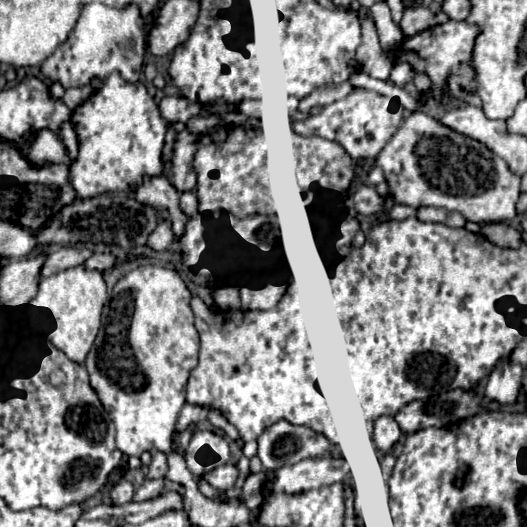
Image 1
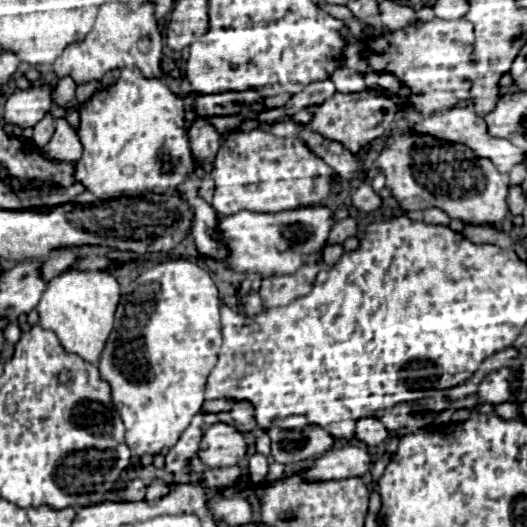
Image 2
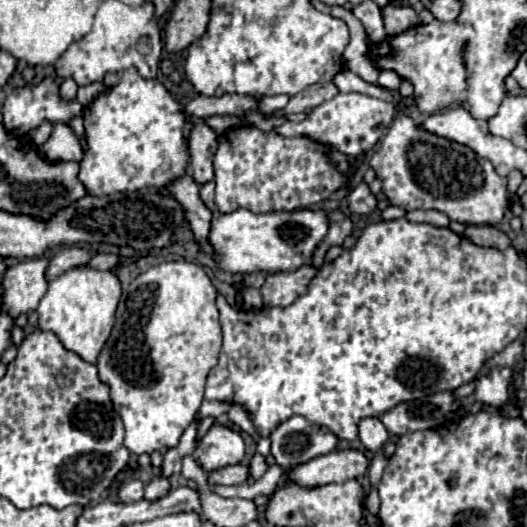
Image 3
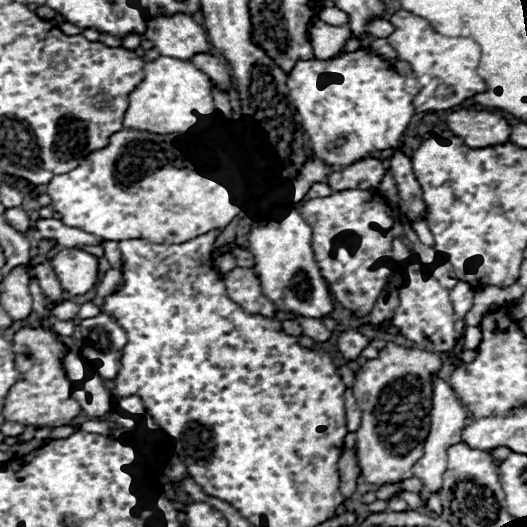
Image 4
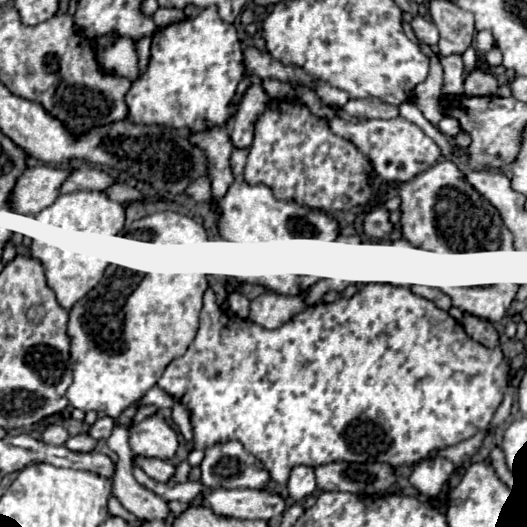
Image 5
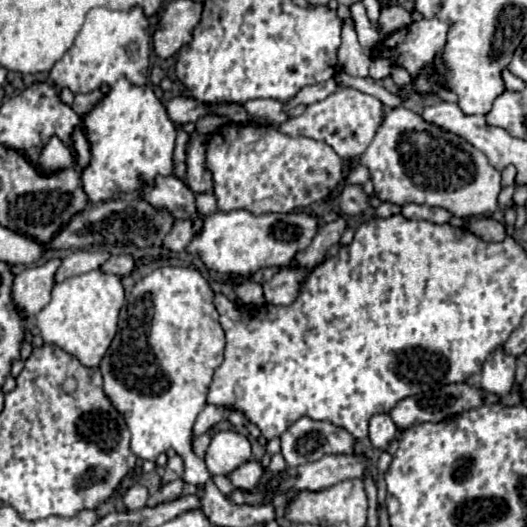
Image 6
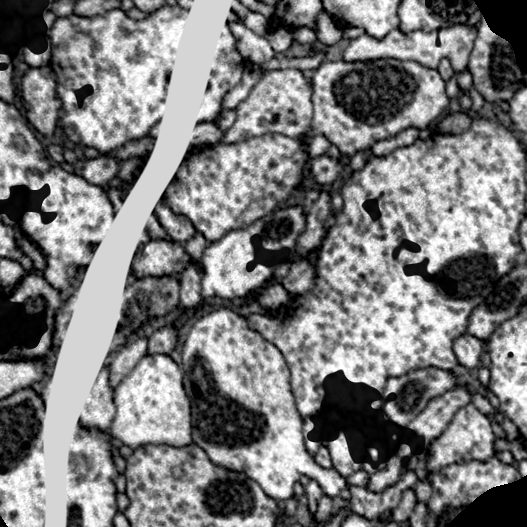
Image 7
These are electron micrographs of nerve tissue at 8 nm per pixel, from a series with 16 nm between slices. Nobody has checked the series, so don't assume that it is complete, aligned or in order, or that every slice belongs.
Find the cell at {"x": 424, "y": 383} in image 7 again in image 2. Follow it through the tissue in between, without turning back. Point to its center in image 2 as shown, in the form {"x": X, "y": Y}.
{"x": 294, "y": 441}

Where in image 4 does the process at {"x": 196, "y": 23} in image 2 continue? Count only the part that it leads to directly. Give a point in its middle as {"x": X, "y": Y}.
{"x": 480, "y": 129}

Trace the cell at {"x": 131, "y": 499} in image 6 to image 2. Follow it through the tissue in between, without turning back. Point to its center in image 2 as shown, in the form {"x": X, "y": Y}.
{"x": 135, "y": 492}

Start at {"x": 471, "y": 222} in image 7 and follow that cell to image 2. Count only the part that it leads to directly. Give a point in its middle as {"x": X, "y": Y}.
{"x": 412, "y": 313}

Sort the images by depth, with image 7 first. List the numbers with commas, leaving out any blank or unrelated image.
7, 6, 1, 5, 3, 4, 2

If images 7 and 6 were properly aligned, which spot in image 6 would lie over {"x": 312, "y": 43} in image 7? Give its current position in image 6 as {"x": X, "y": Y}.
{"x": 404, "y": 84}

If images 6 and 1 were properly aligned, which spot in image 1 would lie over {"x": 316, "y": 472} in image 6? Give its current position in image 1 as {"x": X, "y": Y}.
{"x": 293, "y": 476}

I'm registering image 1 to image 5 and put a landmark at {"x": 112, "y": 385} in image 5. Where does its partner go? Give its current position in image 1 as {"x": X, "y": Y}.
{"x": 151, "y": 419}

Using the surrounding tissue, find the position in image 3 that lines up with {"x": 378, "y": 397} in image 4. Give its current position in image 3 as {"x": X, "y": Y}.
{"x": 422, "y": 188}

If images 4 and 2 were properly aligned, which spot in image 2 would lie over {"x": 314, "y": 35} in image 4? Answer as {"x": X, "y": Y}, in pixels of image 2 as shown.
{"x": 56, "y": 156}

